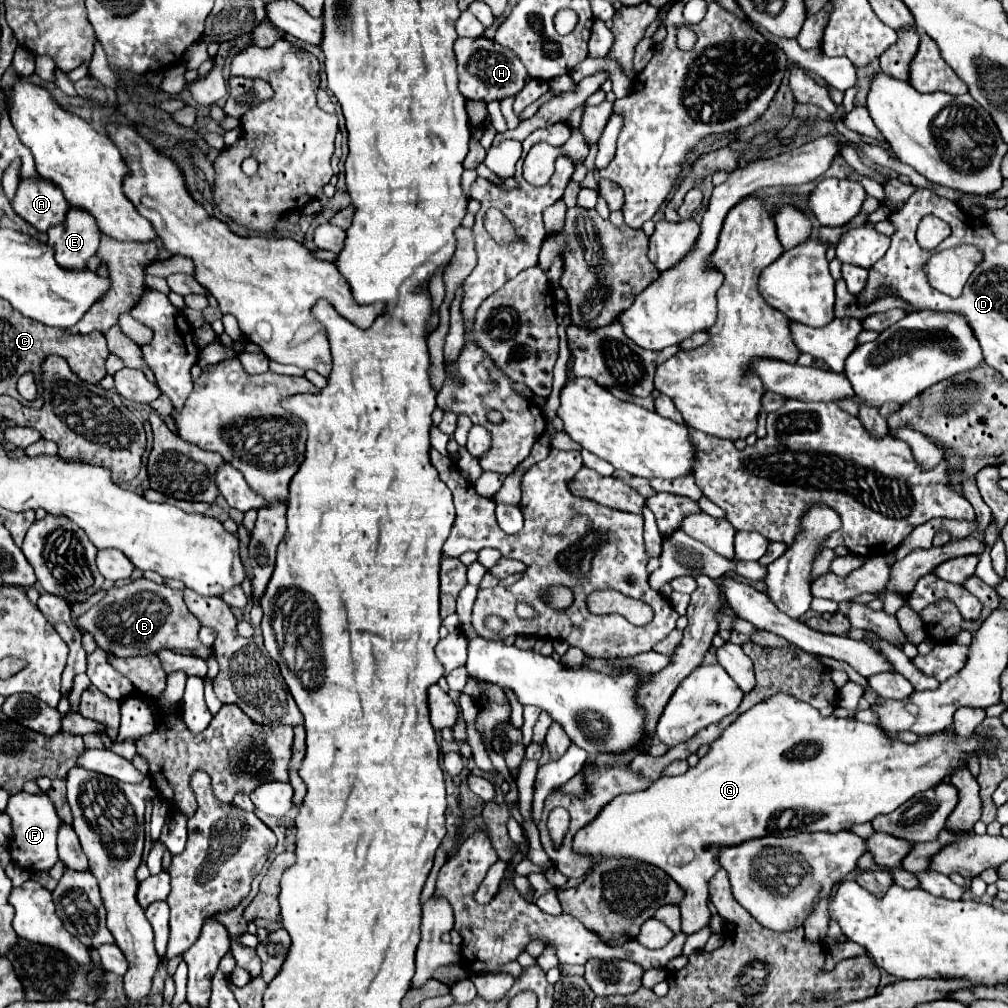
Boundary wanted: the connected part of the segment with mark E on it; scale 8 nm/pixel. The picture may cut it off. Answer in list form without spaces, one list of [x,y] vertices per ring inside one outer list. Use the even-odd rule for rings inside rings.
[[[76,207],[68,209],[66,221],[62,225],[48,229],[48,245],[54,249],[56,261],[60,263],[60,267],[70,269],[70,271],[84,269],[88,259],[96,253],[98,243],[100,243],[100,229],[98,229],[94,217],[90,217],[86,211],[76,209]]]

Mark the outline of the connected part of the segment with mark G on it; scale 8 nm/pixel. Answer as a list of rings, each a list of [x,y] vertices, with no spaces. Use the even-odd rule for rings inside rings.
[[[774,695],[758,705],[754,705],[752,709],[748,709],[746,713],[742,713],[730,727],[726,727],[726,731],[712,743],[710,747],[710,753],[706,753],[698,765],[694,767],[688,767],[686,773],[682,775],[676,775],[676,777],[660,777],[658,781],[654,781],[648,789],[644,791],[638,791],[638,793],[628,793],[628,795],[618,795],[614,797],[614,801],[610,801],[610,805],[604,805],[602,813],[598,813],[598,817],[594,817],[594,821],[590,821],[586,827],[582,827],[574,839],[572,839],[572,849],[574,853],[586,857],[594,863],[602,861],[602,859],[634,859],[634,861],[646,861],[658,869],[662,869],[664,873],[668,873],[668,877],[672,877],[686,893],[684,901],[682,901],[682,931],[686,931],[688,935],[700,931],[702,927],[708,925],[710,921],[710,909],[708,909],[708,883],[712,879],[712,875],[718,871],[718,853],[722,847],[734,847],[742,841],[750,841],[750,839],[758,839],[758,837],[766,837],[766,835],[796,835],[800,831],[840,831],[840,829],[850,829],[852,825],[856,823],[864,823],[864,821],[872,821],[876,815],[880,813],[890,813],[894,811],[896,807],[900,807],[902,803],[906,803],[910,797],[914,797],[916,793],[920,791],[926,791],[934,785],[938,785],[940,781],[946,779],[946,775],[950,775],[958,765],[964,763],[964,755],[966,753],[974,753],[982,749],[982,739],[978,739],[976,735],[972,735],[970,739],[962,739],[960,735],[946,735],[944,731],[942,733],[934,733],[934,735],[928,735],[928,737],[920,737],[918,743],[914,745],[906,745],[902,741],[890,741],[882,729],[878,725],[870,725],[870,723],[860,723],[856,719],[840,719],[840,717],[822,717],[814,707],[810,707],[808,703],[802,703],[798,701],[796,697],[790,697],[790,695]],[[784,811],[796,811],[796,813],[804,813],[804,819],[802,823],[798,825],[788,825],[786,829],[780,829],[778,827],[778,819]]]

